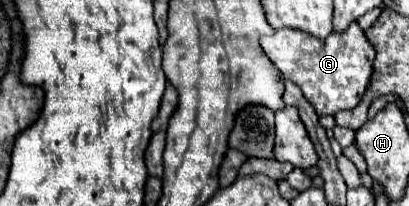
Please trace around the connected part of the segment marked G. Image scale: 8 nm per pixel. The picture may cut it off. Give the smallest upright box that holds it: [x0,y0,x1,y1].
[260,23,374,115]

